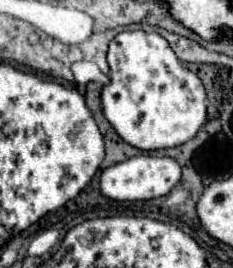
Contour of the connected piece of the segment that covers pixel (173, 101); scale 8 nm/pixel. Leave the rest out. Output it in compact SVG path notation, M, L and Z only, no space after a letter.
M145 31L115 35L109 43L107 63L109 83L101 89L101 105L107 111L107 121L125 143L141 151L177 147L193 139L203 127L207 107L201 79L177 59L161 35Z

